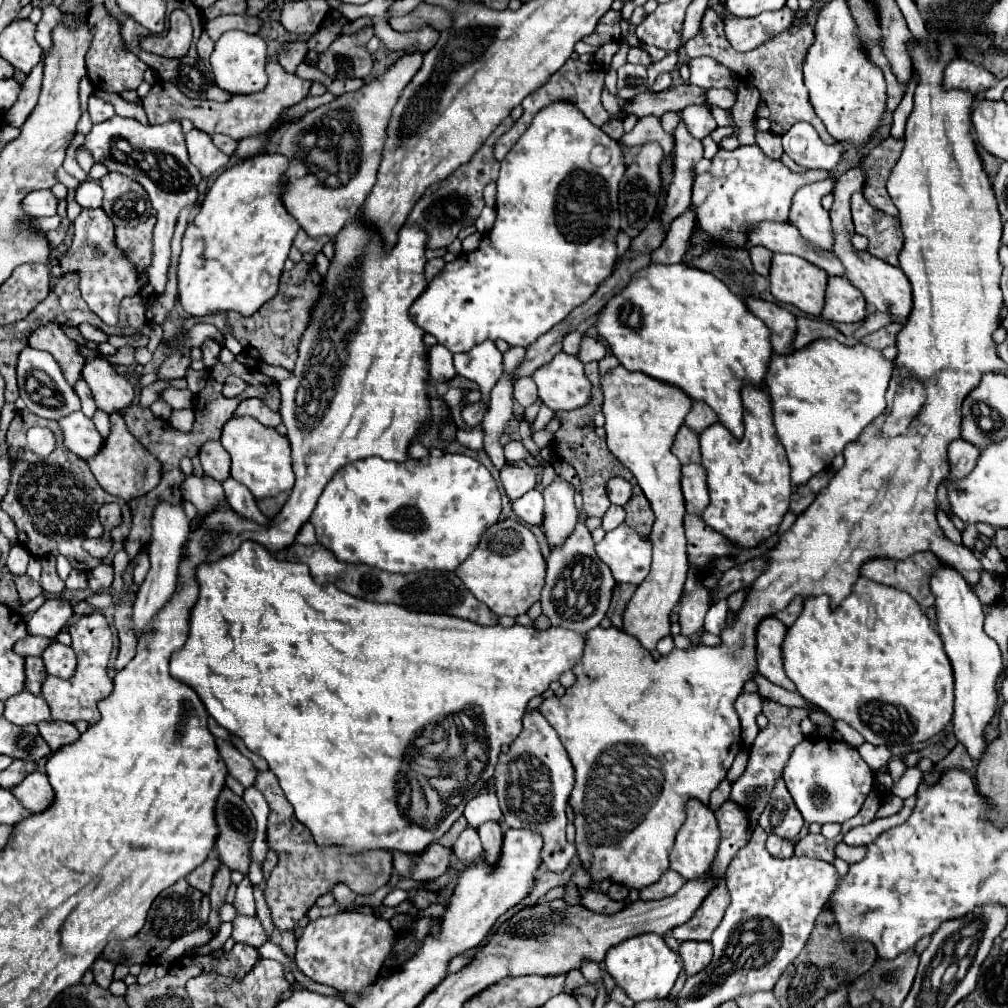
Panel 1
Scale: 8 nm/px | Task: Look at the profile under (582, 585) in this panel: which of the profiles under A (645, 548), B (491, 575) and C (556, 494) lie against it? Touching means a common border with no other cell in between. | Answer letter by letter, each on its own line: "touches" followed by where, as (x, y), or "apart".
A: touches (605, 563)
B: touches (545, 579)
C: touches (567, 536)

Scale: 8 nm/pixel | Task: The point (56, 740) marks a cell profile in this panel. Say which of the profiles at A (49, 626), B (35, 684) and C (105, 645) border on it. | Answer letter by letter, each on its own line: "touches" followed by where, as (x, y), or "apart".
A: apart
B: apart
C: touches (63, 721)

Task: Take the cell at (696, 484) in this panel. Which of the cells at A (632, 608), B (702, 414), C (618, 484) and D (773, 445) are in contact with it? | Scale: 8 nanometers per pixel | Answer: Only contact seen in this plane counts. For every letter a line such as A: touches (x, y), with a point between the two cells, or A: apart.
A: touches (681, 489)
B: apart
C: apart
D: touches (707, 488)

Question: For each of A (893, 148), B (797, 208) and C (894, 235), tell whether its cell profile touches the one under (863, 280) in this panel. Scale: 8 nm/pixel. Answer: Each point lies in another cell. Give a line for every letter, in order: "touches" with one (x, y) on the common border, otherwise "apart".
A: touches (863, 177)
B: touches (831, 230)
C: touches (850, 209)

